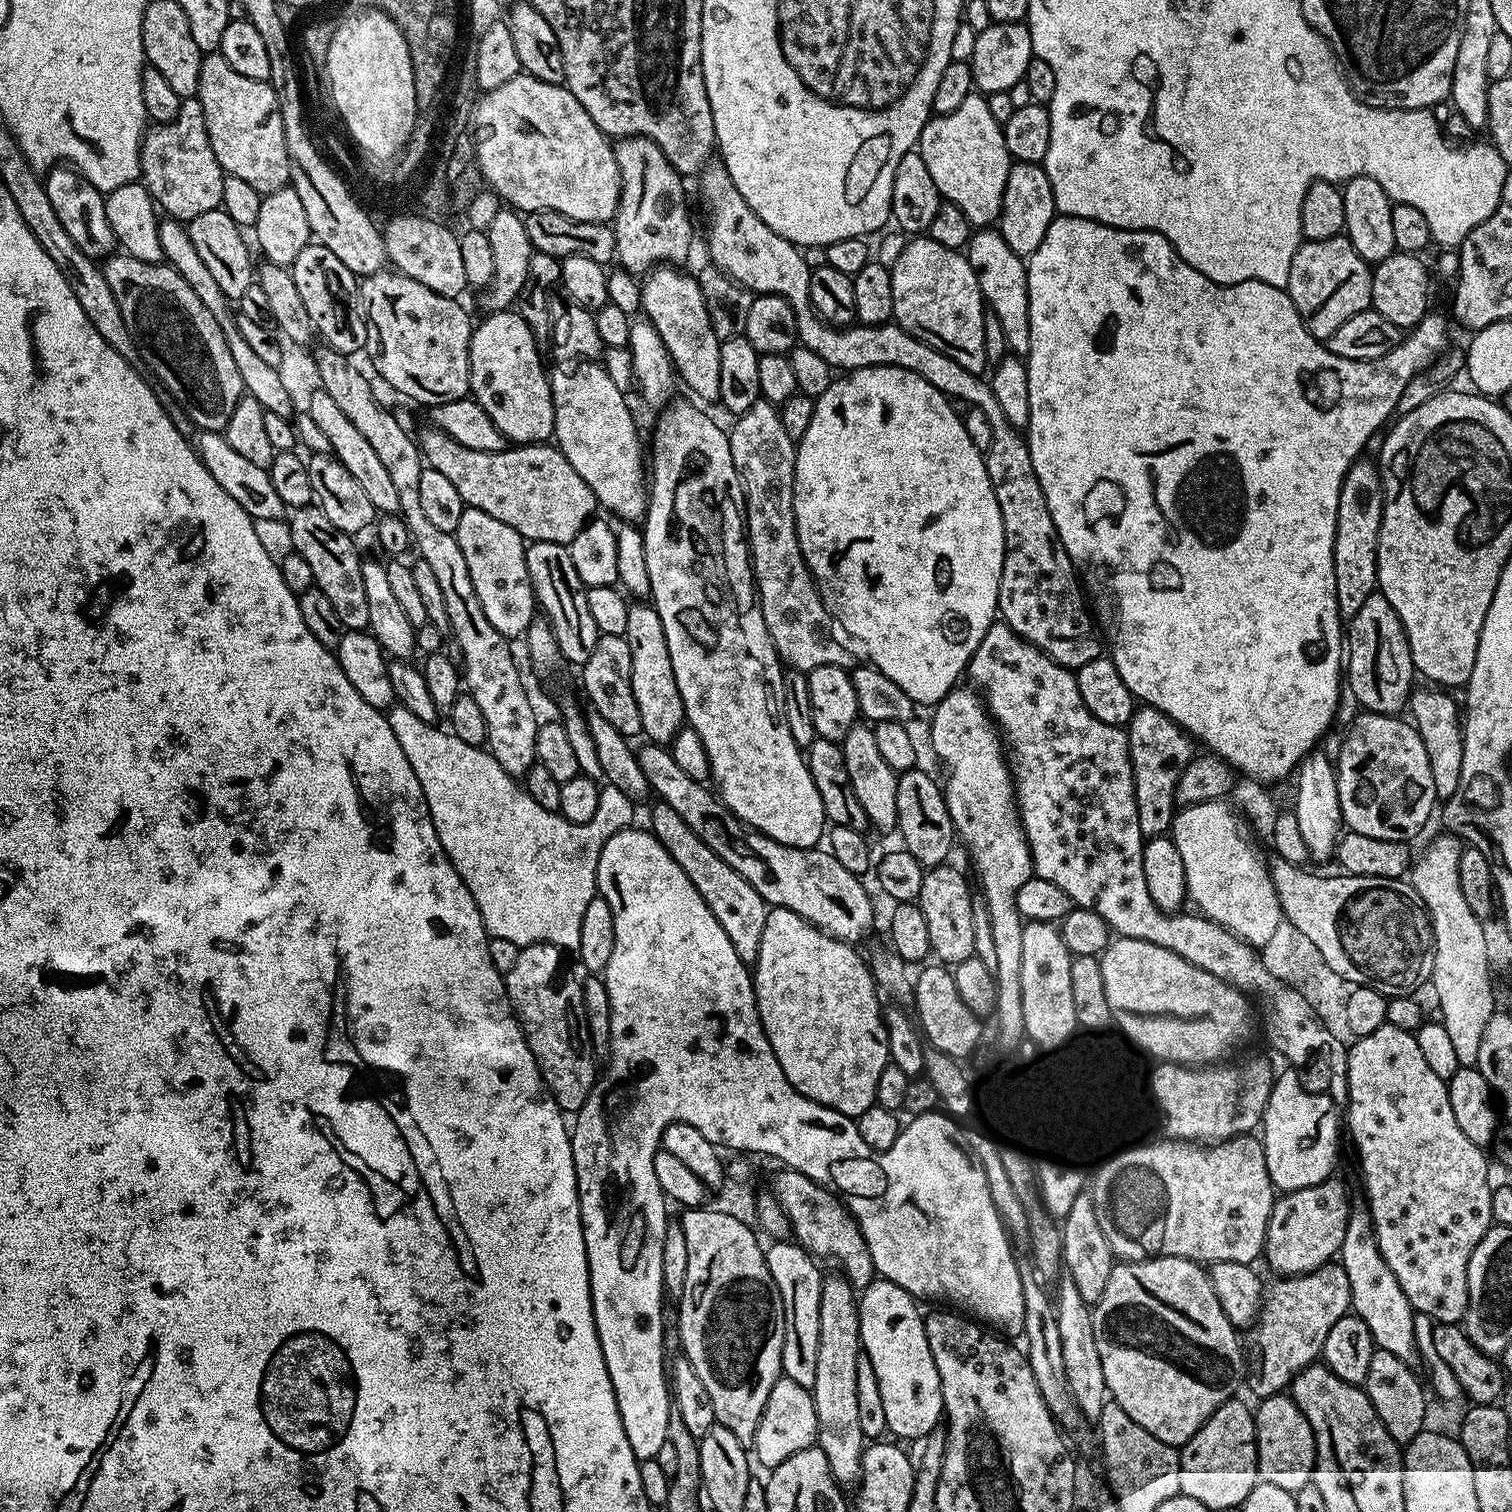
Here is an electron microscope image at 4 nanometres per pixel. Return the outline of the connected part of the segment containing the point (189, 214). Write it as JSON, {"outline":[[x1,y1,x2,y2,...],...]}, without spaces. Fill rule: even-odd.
{"outline":[[199,98,181,99,178,118,165,124,153,123,140,144,142,183,165,217,181,222,198,218,206,210,220,207,224,167,214,158,206,118]]}

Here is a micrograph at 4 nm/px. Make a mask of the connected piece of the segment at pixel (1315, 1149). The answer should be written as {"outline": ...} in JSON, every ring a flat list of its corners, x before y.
{"outline":[[1287,1071,1275,1077,1262,1121,1266,1170,1273,1189,1280,1194,1329,1179,1336,1164,1336,1139,1340,1132,1342,1136,1342,1120,1336,1117,1337,1101,1323,1092,1309,1092,1299,1071]]}

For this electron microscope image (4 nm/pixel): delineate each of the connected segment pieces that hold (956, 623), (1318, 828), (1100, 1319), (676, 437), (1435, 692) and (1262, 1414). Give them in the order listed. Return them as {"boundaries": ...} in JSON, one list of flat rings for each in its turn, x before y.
{"boundaries":[[[870,366,849,372,846,378,833,379,832,385,821,396,815,397,815,401,814,418,810,418,806,434,802,434,796,444,792,501,800,552,804,555,812,579,816,581,816,589,826,610,841,629,844,627,854,639,864,643,872,667,882,670,886,678,898,682,898,686,902,686,902,690,906,690,912,699,913,705,935,706,946,693,957,687,959,680,956,679,965,675,968,661,998,616,996,603,1004,565,1004,527,998,498,994,498,994,490,986,474,985,453,970,442,961,413,952,409,955,408,953,401,934,390,926,378,918,378,918,374,898,366]],[[1313,750,1304,757,1296,780,1296,805,1294,811,1298,818,1298,831,1306,842,1309,857,1315,860,1333,859,1336,841,1342,835,1344,819,1340,813,1338,790,1336,789,1336,769,1333,761,1321,750]],[[1159,1255,1153,1256,1151,1260,1113,1263,1110,1278,1106,1281,1106,1290,1102,1290,1102,1298,1098,1298,1098,1302,1092,1308,1092,1321,1094,1322,1094,1342,1098,1342,1098,1358,1102,1358,1102,1374,1106,1378,1108,1396,1115,1404,1122,1406,1122,1410,1126,1410,1126,1414,1130,1414,1130,1418,1134,1418,1134,1422,1138,1422,1138,1426,1142,1426,1142,1430,1150,1430,1150,1434,1154,1434,1154,1438,1167,1444,1184,1445,1208,1421,1210,1414,1214,1414,1214,1410,1218,1410,1218,1406,1222,1406,1237,1395,1236,1387,1239,1384,1241,1387,1242,1381,1245,1379,1246,1352,1242,1347,1241,1337,1240,1340,1236,1337,1239,1336,1238,1329,1232,1325,1230,1318,1226,1318,1212,1289,1212,1283,1208,1281,1207,1271,1195,1260]],[[673,399,671,403,667,405,659,413,660,416,656,420,656,433,652,436,652,448,650,444,650,491,648,494,648,511,644,513,642,521,642,531,644,533,644,541,646,542,646,570,650,574,650,603,655,608,658,618,662,618,662,630,666,634,666,646,670,650,670,666,674,666,674,678,678,682,678,694,682,694,682,706,684,707,684,718,687,727,693,728,698,734,698,738,702,738,704,743,704,749,708,755,708,761,710,762,710,780,714,785,715,791,718,793,721,800,724,801,724,805,728,807,739,818,744,824,750,828,756,829,756,831,766,834,770,838,774,838,780,844,786,846,794,846,795,848,815,848,825,839,826,836,826,817,824,814,824,807,822,806,822,798,818,795,818,786,814,786,814,778,810,774,808,769,808,761,805,753,802,749,796,745,793,736,790,734,790,726,786,722,786,694,784,693,784,673,785,669,782,667,782,661,776,654,776,647,774,642,770,638,770,634,766,630,766,622,764,621,764,615,760,609,758,603,758,593,754,583,754,577,752,574,752,561,750,559,750,553,748,550,748,541,746,539,746,521,744,518,744,487,740,485,740,476,736,473,736,467,734,466,734,458,730,454,730,442,728,441,728,432,725,429,720,429,706,413,703,412,700,407,697,406,691,399,688,400,676,400]],[[1436,686,1424,687,1428,688,1417,687,1411,693,1406,708,1408,712,1412,711,1413,717,1411,716,1411,719,1414,721,1414,727,1426,746,1426,758,1430,758,1430,775,1434,777,1434,794,1437,801,1443,802,1452,797,1454,790,1458,790,1458,782,1462,779,1462,754,1464,753,1462,712,1461,709,1456,709,1456,704,1448,697,1451,695,1447,691,1441,690]],[[1291,1395,1266,1396,1255,1405,1256,1418,1256,1468,1260,1471,1260,1480,1270,1486,1282,1486,1282,1490,1295,1494,1302,1486,1313,1483,1316,1472,1316,1439,1310,1422,1302,1414,1302,1410]]]}

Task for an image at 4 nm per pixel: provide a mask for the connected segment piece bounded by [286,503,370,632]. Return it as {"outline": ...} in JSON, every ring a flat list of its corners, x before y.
{"outline":[[315,503,295,509,287,517,290,534,293,535,293,552,302,554,314,570,315,587,330,598,342,626,349,632,365,631,370,622,370,606,366,602,366,585,362,582,362,555,349,533,338,530,330,523,330,518]]}

